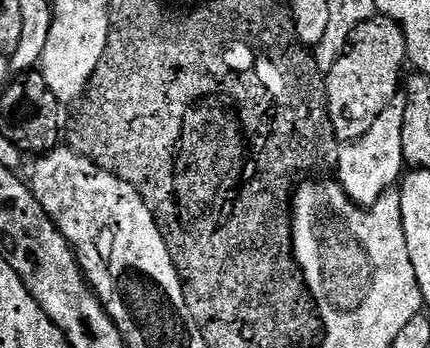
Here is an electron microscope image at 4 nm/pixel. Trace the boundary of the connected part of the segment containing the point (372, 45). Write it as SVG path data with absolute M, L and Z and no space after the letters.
M374 16L366 20L359 28L355 28L351 41L345 47L345 53L338 56L325 79L325 95L329 105L329 115L338 142L342 144L358 142L367 132L367 128L371 128L371 124L375 124L379 112L383 112L383 108L387 108L387 104L391 104L391 100L398 97L399 87L403 82L401 65L406 65L406 62L405 34L397 23L389 21L384 16Z

